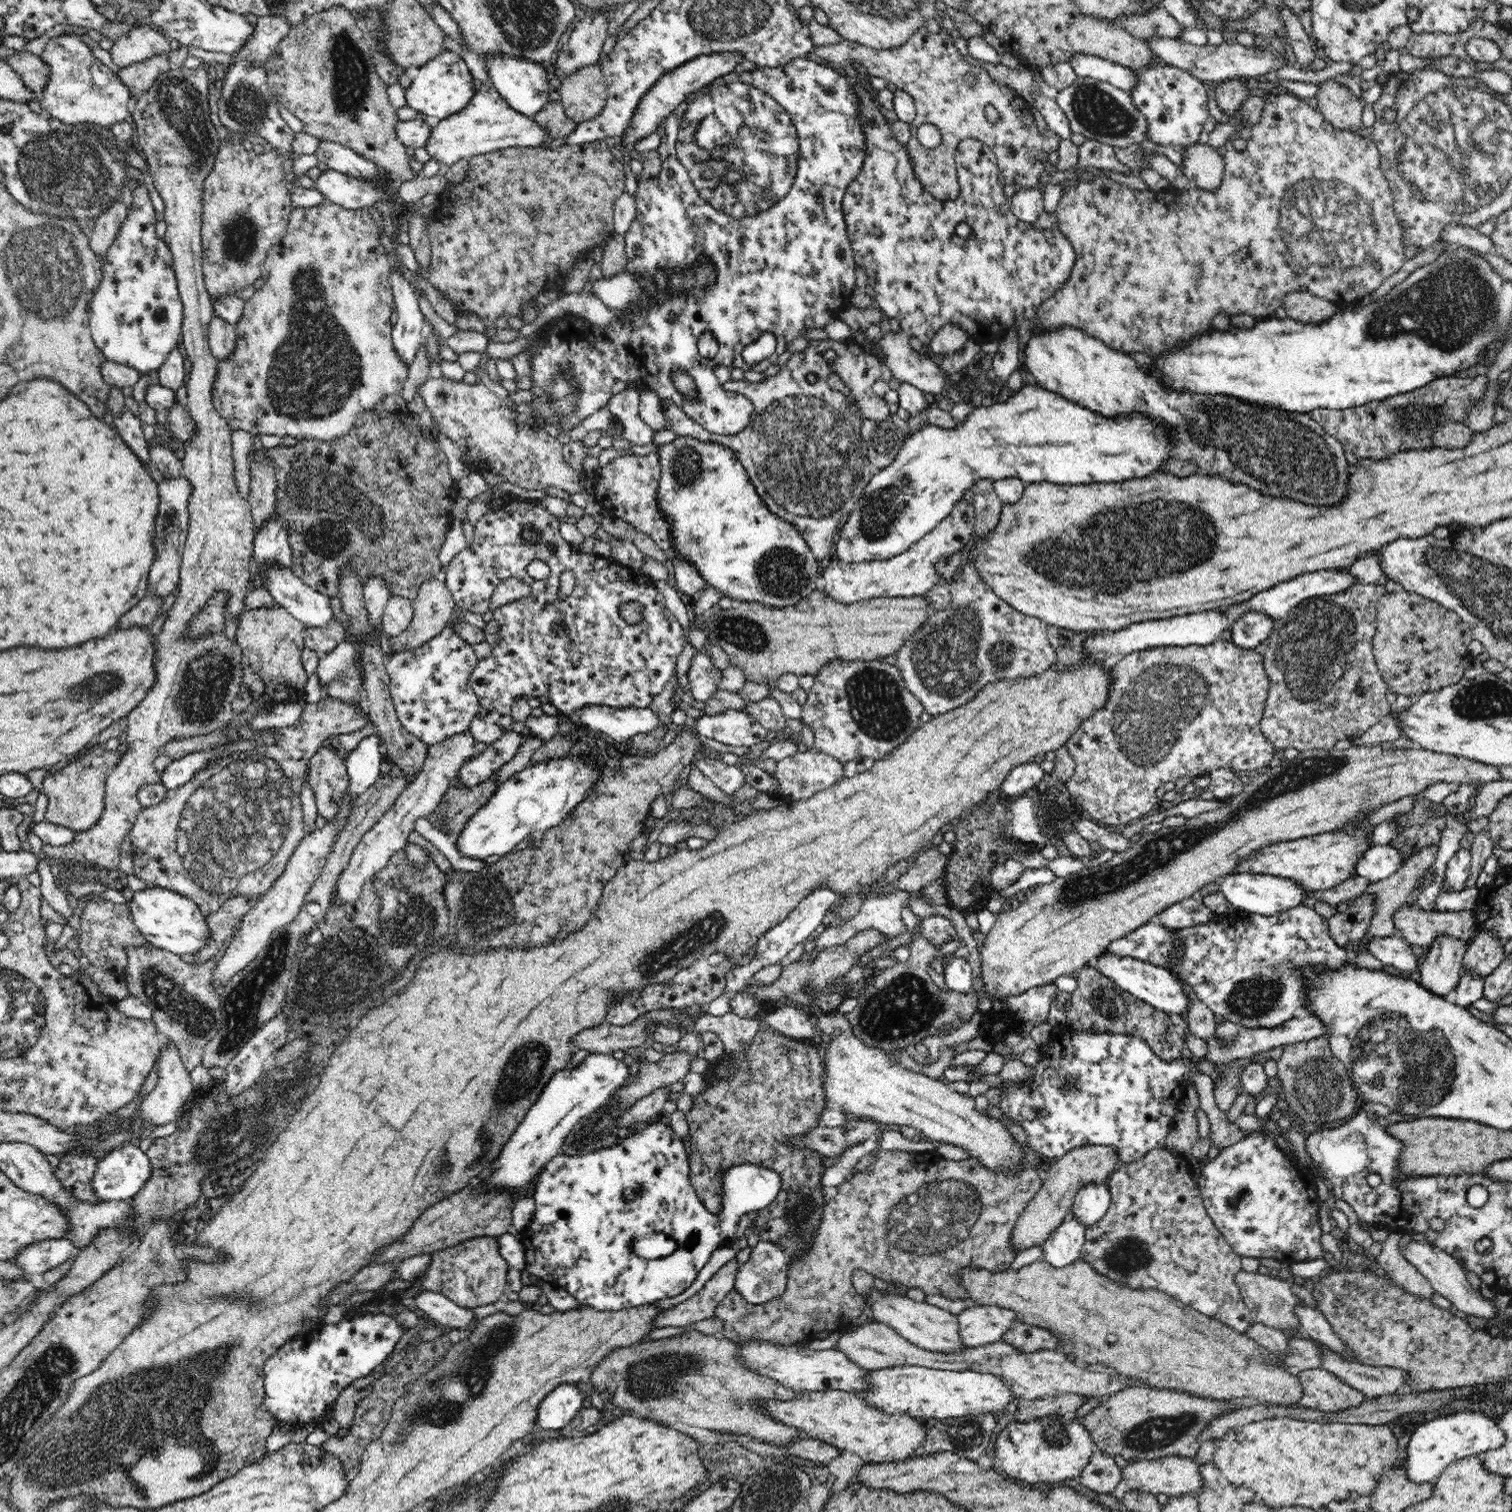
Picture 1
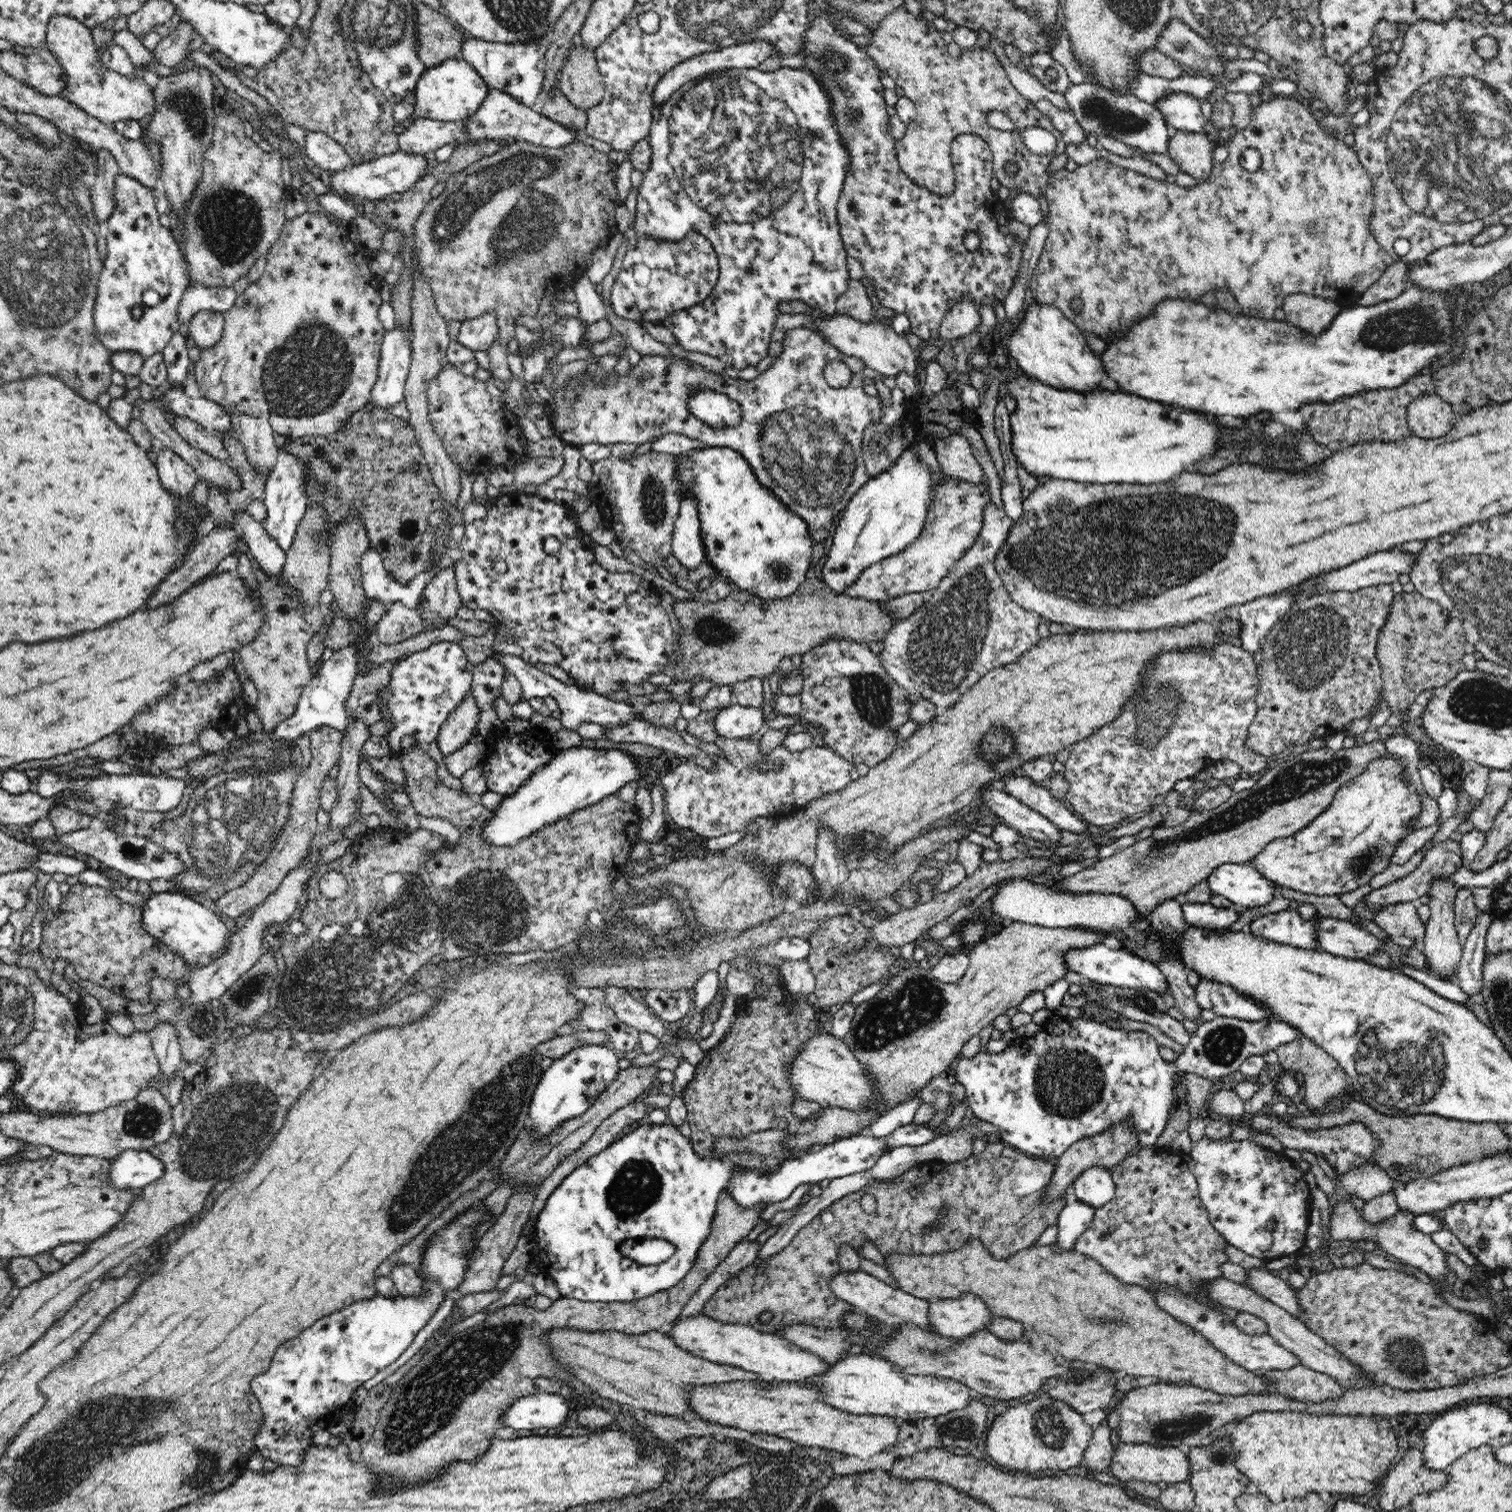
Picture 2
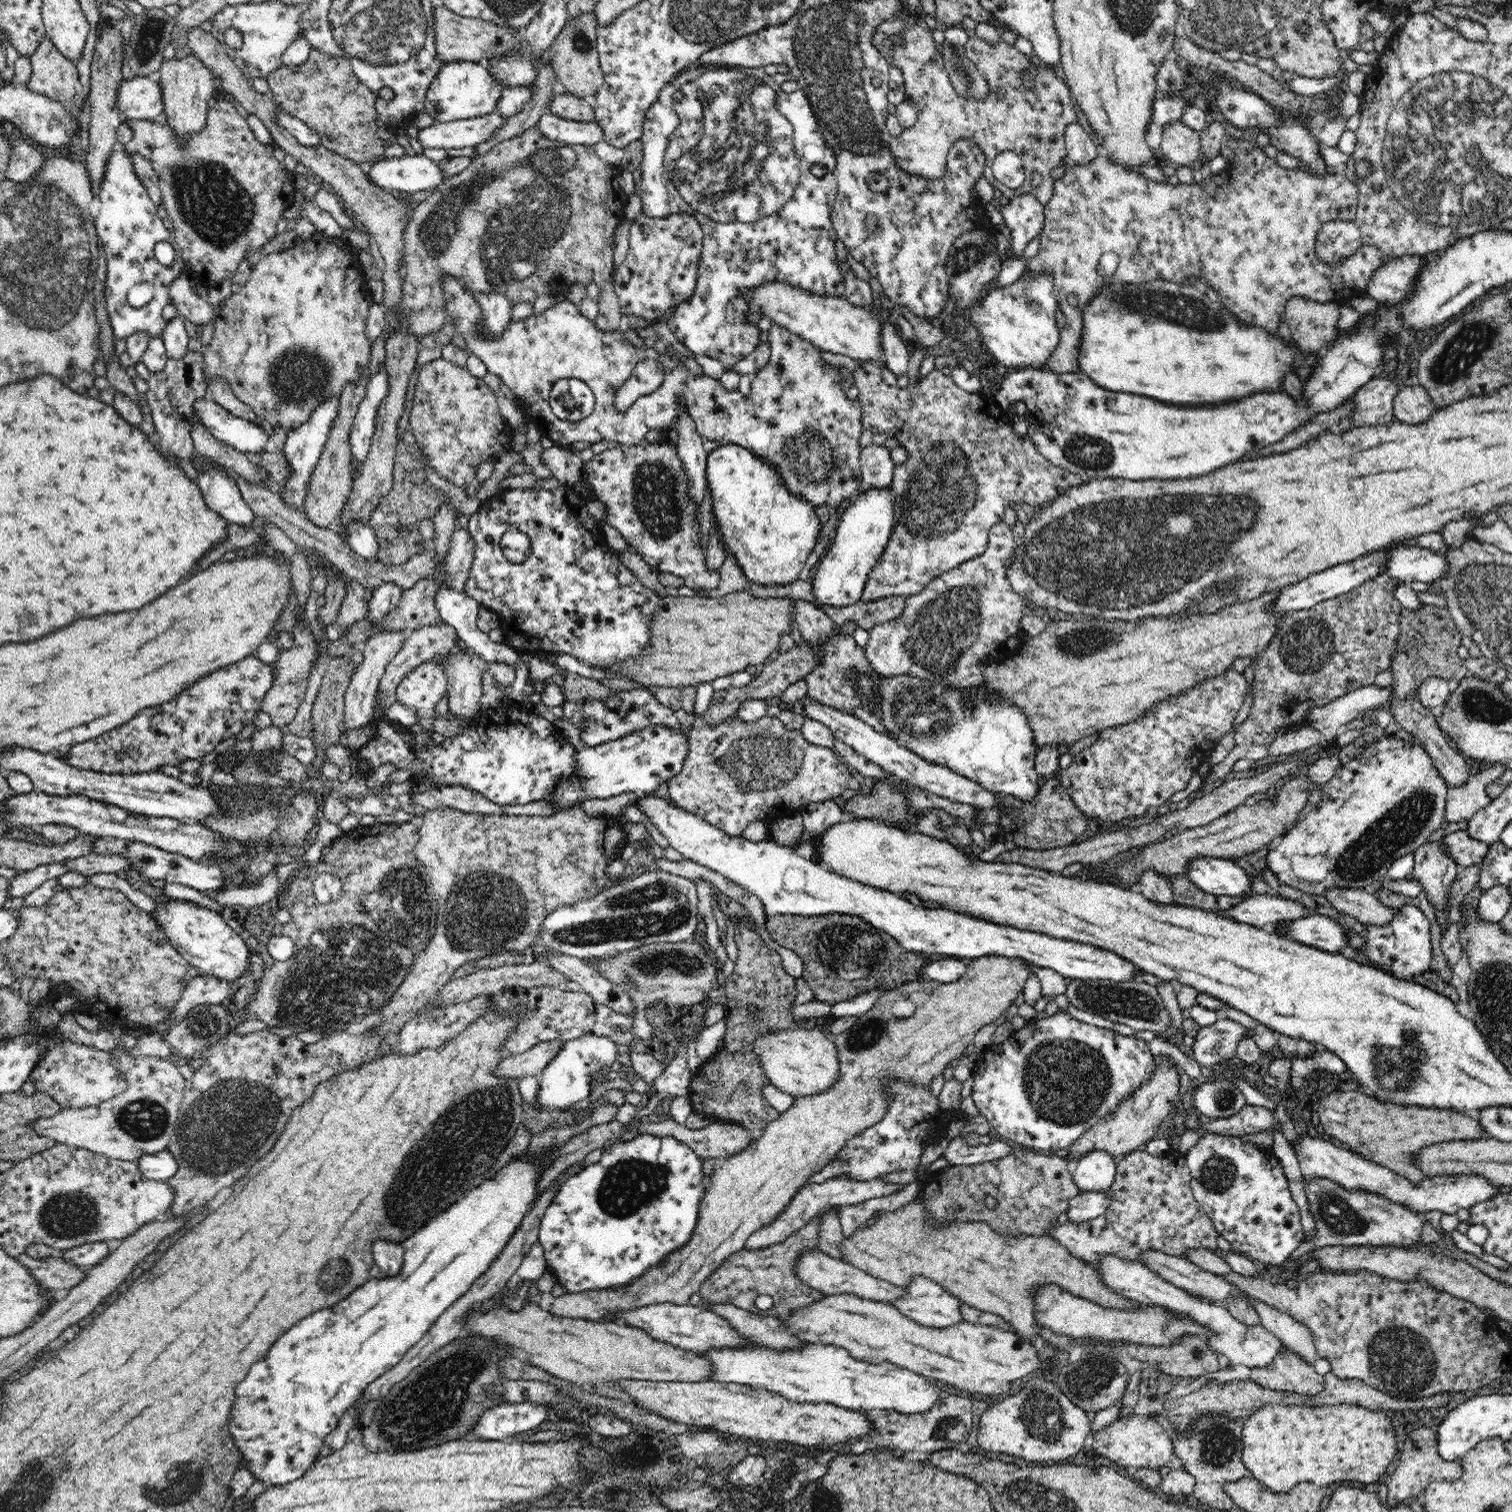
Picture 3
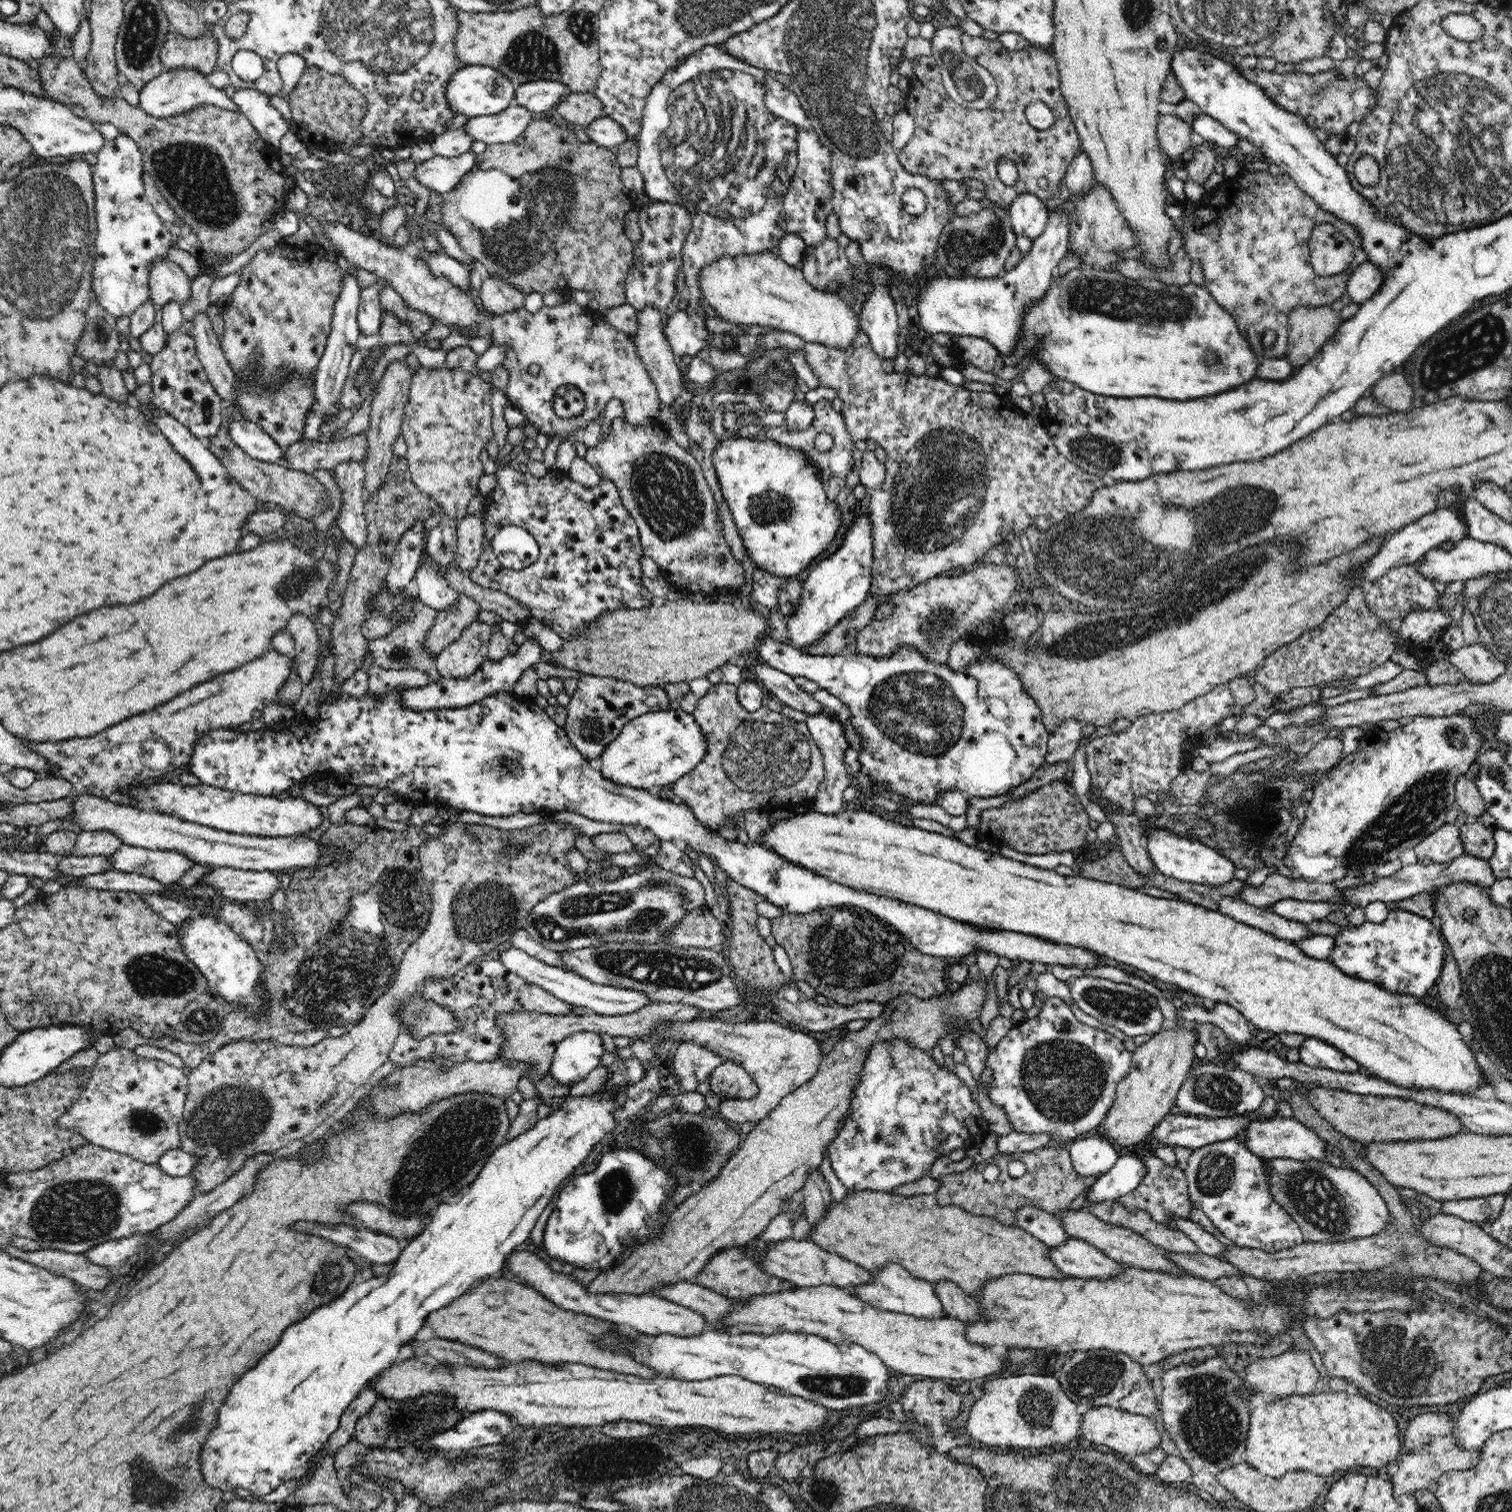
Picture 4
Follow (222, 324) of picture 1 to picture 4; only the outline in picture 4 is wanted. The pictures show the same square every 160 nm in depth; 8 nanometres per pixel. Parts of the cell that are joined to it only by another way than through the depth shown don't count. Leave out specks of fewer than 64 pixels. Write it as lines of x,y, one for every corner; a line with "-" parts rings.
168,259
165,261
158,261
151,266
149,276
151,300
156,305
165,305
172,301
184,304
191,299
191,280
192,279
186,275
184,269
174,261
170,261

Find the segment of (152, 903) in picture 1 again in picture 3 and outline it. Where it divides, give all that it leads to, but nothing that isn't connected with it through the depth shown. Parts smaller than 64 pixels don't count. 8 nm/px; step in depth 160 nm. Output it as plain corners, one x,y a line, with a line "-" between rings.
168,898
157,903
150,915
158,923
158,927
166,933
171,946
201,973
211,974
233,983
249,967
250,954
245,941
222,918
222,915
193,901
179,898

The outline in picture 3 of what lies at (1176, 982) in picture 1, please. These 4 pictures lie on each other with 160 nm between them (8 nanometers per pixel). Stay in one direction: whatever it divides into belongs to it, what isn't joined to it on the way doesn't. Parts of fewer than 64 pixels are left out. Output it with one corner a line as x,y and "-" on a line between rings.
646,796
639,799
637,804
662,833
669,846
676,849
683,858
697,862
755,894
762,902
766,920
776,915
847,914
860,917
874,928
887,932
906,951
927,957
943,954
967,961
969,958
996,955
1024,959
1035,966
1052,968
1058,974
1071,979
1110,982
1144,980
1146,972
1141,968
1096,945
1002,926
944,908
920,907
904,900
899,894
842,877
812,860
798,856
794,849
780,846
776,842
751,842
729,836
719,828
707,824
700,816
685,812
662,798

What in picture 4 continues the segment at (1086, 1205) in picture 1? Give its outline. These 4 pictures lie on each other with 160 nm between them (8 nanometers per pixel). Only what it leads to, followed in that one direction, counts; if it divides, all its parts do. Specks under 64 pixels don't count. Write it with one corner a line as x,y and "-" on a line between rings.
1090,1134
1074,1140
1070,1148
1072,1166
1080,1177
1106,1174
1118,1158
1116,1147
1108,1139

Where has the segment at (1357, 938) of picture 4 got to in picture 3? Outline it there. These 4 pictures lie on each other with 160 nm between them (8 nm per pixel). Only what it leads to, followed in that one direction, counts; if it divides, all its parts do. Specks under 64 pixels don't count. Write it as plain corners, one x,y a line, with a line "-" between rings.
1404,905
1390,924
1368,925
1365,938
1368,940
1368,946
1366,950
1362,950
1362,955
1368,956
1372,964
1376,962
1378,969
1387,973
1393,972
1393,975
1400,979
1411,980
1413,974
1417,976
1426,973
1430,962
1433,961
1430,920
1415,905

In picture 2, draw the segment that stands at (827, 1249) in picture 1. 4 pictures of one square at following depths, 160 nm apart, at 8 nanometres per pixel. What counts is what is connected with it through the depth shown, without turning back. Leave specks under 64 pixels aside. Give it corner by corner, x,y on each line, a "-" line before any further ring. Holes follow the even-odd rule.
1000,1142
993,1148
987,1147
981,1153
970,1155
964,1161
928,1160
912,1166
896,1178
874,1180
822,1210
812,1222
796,1233
784,1250
766,1262
761,1271
756,1269
755,1263
739,1270
712,1296
712,1300
704,1307
704,1315
721,1324
747,1325
763,1333
776,1334
786,1327
798,1324
837,1329
848,1314
856,1312
854,1307
838,1298
832,1290
831,1280
843,1272
839,1263
842,1245
850,1245
856,1252
861,1252
864,1244
871,1242
882,1254
884,1268
887,1268
887,1260
894,1253
935,1255
965,1247
972,1239
982,1241
982,1245
994,1259
1010,1258
1034,1245
1048,1226
1057,1224
1058,1214
1064,1208
1066,1199
1062,1197
1049,1203
1044,1201
1044,1190
1050,1184
1053,1172
1054,1165
1048,1160
1022,1153
1009,1144
-
864,1194
872,1194
876,1198
877,1208
871,1214
867,1214
860,1205
-
762,1312
771,1312
774,1320
770,1324
760,1324
758,1316

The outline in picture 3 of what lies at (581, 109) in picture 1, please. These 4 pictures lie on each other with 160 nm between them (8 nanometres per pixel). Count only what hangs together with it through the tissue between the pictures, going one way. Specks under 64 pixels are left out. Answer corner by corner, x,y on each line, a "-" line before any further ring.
584,13
570,19
553,43
541,54
541,62
551,60
557,80
566,87
566,92
583,99
592,100
599,91
604,77
597,51
597,26
594,13

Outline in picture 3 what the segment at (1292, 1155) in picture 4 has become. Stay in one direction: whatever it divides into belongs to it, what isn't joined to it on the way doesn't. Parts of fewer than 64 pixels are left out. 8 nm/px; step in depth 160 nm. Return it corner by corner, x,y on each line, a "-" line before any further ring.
1301,1131
1300,1135
1300,1143
1294,1147
1294,1150
1304,1180
1313,1178
1332,1180
1346,1191
1372,1193
1400,1204
1413,1213
1436,1217
1443,1214
1456,1215
1460,1208
1468,1209
1498,1195
1500,1186
1492,1184
1481,1174
1436,1174
1436,1176
1424,1176
1420,1183
1414,1184
1404,1176
1364,1158
1349,1147
1340,1145
1328,1137
1323,1139
1310,1137

